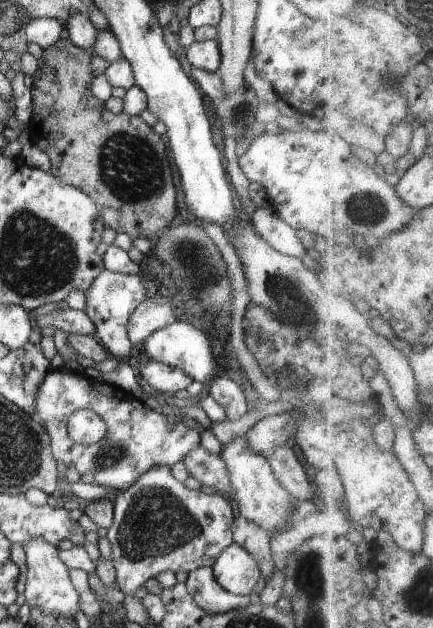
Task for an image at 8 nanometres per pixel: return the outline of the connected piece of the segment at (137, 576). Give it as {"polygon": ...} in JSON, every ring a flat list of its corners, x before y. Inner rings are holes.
{"polygon":[[160,465,143,472,129,489,120,491,113,501,113,523,107,538,112,548,112,561,118,590,134,595,140,586,156,578,161,572,192,572,200,567,211,567,216,557,233,543,231,526,236,516,234,502,216,492,206,494,201,490,190,490,178,482,171,468]]}

